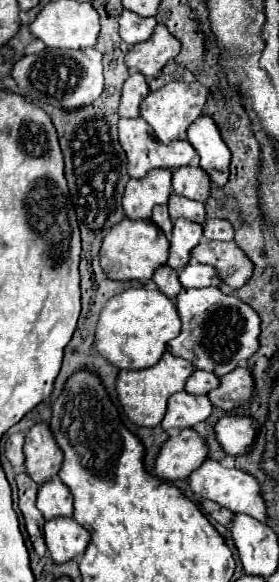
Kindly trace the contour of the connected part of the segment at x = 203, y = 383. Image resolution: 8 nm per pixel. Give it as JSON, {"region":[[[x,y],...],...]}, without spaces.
{"region":[[[194,371],[190,379],[186,381],[186,391],[192,395],[206,395],[210,389],[218,387],[218,377],[208,371]]]}

